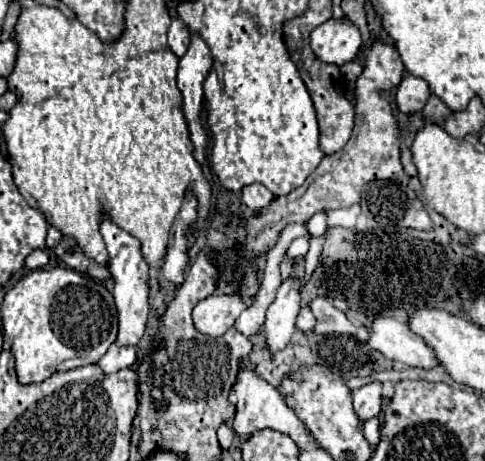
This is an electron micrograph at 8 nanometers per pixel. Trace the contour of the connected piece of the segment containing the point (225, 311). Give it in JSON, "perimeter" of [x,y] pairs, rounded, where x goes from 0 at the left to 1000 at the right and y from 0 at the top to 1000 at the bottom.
{"perimeter":[[[437,638],[400,664],[400,672],[396,672],[400,707],[416,725],[449,733],[482,707],[487,690],[499,681],[503,668],[507,664],[495,642]]]}

